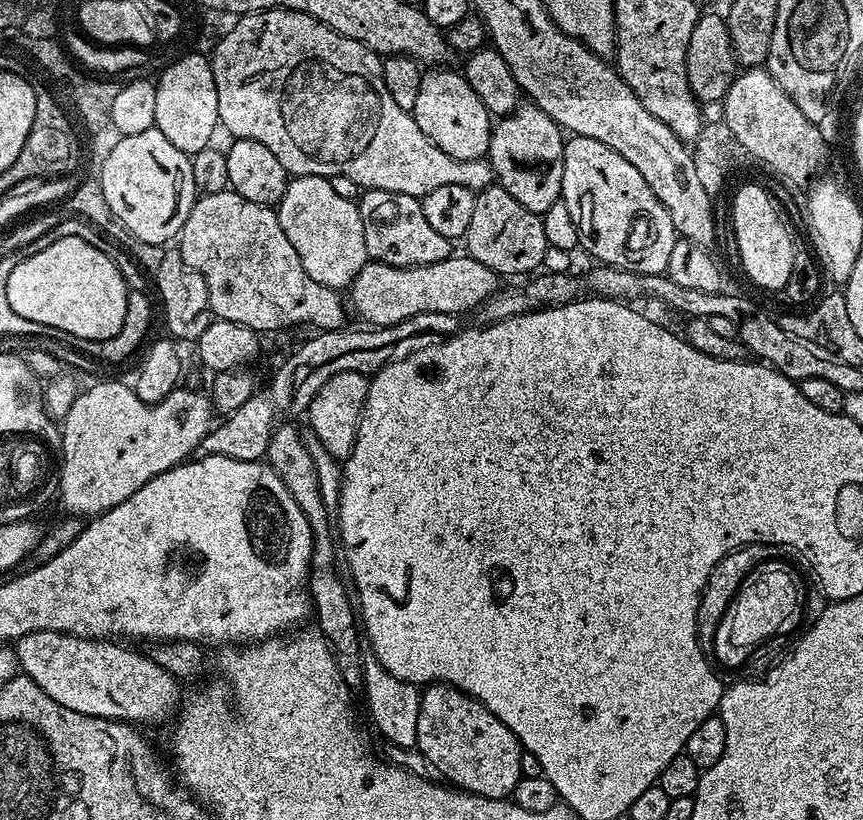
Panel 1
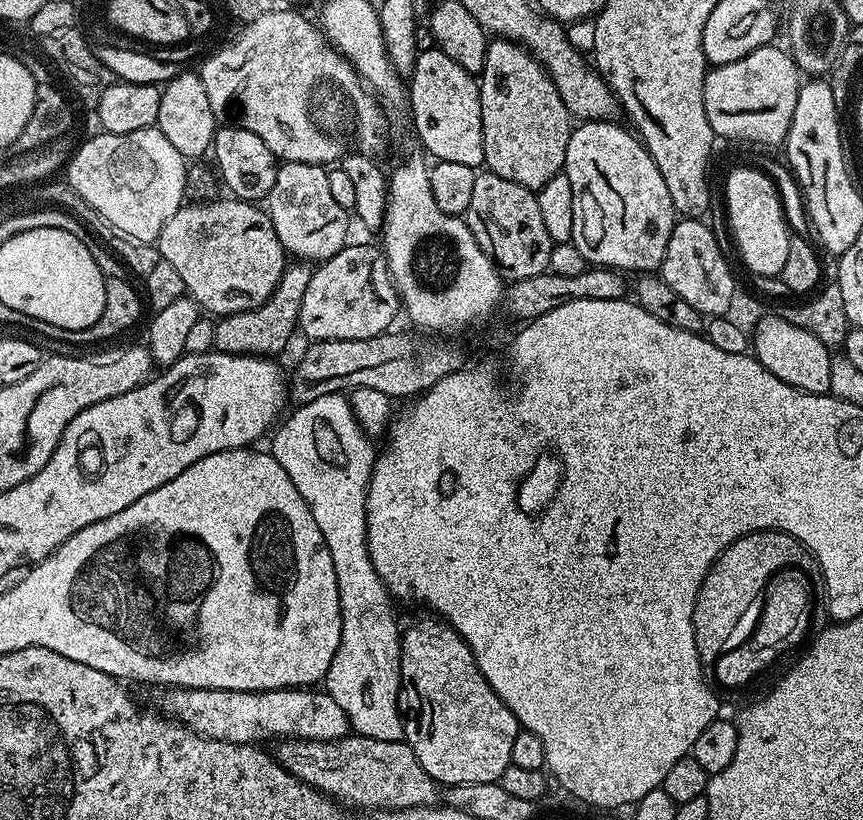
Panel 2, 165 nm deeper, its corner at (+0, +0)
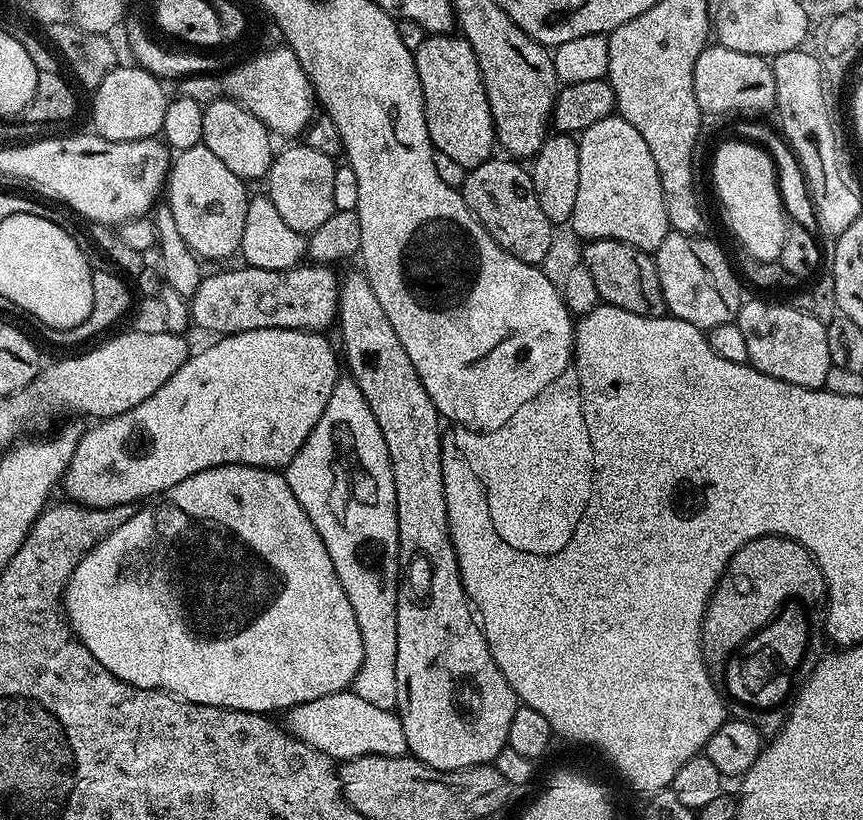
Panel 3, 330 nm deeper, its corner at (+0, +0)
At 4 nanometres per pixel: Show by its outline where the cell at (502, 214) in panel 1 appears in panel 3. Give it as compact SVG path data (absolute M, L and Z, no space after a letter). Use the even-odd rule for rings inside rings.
M493 158L482 162L482 166L471 169L465 175L462 185L462 195L466 206L478 218L478 222L490 234L490 238L494 238L494 242L498 246L502 246L502 250L506 250L510 254L514 254L514 258L518 258L527 264L543 265L544 259L552 252L552 232L554 226L550 222L550 218L546 218L546 214L542 214L542 206L538 206L538 194L534 194L534 182L532 181L532 173L527 167L524 168L523 163L517 162L512 158Z

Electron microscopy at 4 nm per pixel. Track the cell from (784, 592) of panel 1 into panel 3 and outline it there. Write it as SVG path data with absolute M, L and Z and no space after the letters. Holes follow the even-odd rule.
M789 602L761 632L753 634L741 648L736 649L724 666L724 688L729 697L732 695L738 703L749 704L752 708L772 708L789 699L793 691L792 679L797 679L808 645L810 617L807 615L809 613L799 603Z

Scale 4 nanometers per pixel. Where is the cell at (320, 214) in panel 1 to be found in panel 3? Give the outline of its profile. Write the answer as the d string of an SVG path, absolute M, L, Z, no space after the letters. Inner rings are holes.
M296 142L293 148L284 148L275 153L266 177L266 195L286 225L301 234L318 230L326 218L336 211L334 206L334 174L338 164L333 157L314 150L306 142Z

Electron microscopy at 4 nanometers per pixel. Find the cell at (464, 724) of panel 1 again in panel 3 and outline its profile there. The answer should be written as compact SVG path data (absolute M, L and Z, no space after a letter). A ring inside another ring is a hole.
M356 270L342 276L339 328L339 347L347 375L356 383L358 390L362 390L366 406L370 406L374 419L378 421L378 430L382 430L382 438L386 438L394 474L400 551L400 585L396 603L398 698L395 711L406 734L408 752L422 763L443 772L492 764L499 752L508 747L510 722L514 719L518 701L510 682L506 682L502 670L498 670L494 654L490 654L484 629L480 627L462 586L456 548L448 529L444 497L446 449L440 445L442 417L436 411L434 402L430 402L430 394L426 394L426 386L422 386L418 370L414 370L414 362L410 362L410 354L406 354L402 342L398 342L398 334L394 334L394 326L390 326L390 318L386 318L386 310L382 310L382 302L378 302L378 294L374 294L363 271Z

